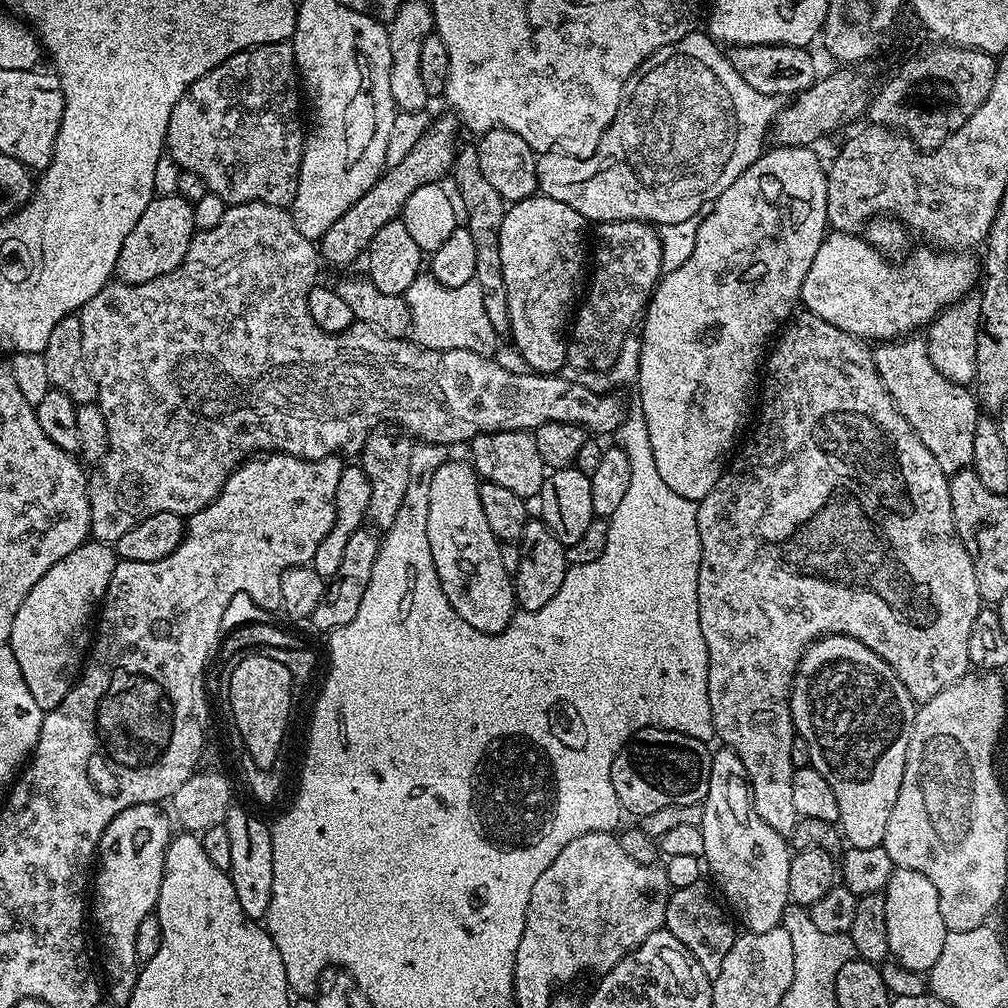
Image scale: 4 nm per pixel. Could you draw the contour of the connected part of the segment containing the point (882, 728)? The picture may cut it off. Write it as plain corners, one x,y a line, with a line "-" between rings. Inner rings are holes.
821,636
806,649
804,657
800,659
800,664
796,667
796,676
792,679
792,694
788,697
788,701
796,734
806,738
806,746
810,746
811,767
816,768
818,774
822,774
822,778
826,778
826,782
830,782
830,786
834,790
834,798
838,798
838,814
840,815
838,827
843,839
853,848
883,845
886,822
890,818
890,810
894,810
894,801
898,798
898,790
902,786
902,770
906,770
906,750
910,746
910,730
914,726
916,717
917,705
910,698
906,686
902,686
898,674
894,674
894,670
890,670
890,666
886,662
882,662
882,658
878,658
878,654
874,654
874,650
862,646
862,642
849,636

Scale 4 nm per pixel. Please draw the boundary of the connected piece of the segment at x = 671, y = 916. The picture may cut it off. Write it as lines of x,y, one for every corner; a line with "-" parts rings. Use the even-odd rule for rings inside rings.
701,882
694,886
682,886
669,895
664,927
670,934
674,934
674,938
678,938
678,942
682,942
682,946
686,946
686,950
690,950
690,954
698,962
698,966
702,966
705,974
709,978
715,978
722,970
722,962
726,959
726,954
730,954
730,946
734,946
738,928
730,919
725,905
717,899
711,887
707,888
706,884

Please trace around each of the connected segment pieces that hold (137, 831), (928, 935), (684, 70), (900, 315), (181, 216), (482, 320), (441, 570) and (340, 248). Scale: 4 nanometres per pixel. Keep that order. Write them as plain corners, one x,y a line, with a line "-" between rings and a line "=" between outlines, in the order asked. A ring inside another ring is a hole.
139,804
130,806
119,812
106,826
106,830
100,839
98,849
98,868
100,873
94,876
94,891
90,896
90,916
96,919
96,928
100,931
100,944
108,955
108,972
116,981
107,985
106,992
112,995
112,1000
120,1006
126,1006
130,1002
130,994
134,994
136,985
136,973
138,961
134,950
134,938
138,938
138,926
142,918
153,915
158,902
158,890
162,886
164,877
164,859
168,842
174,835
174,829
168,825
166,817
160,813
161,809
155,804
=
896,868
883,893
886,898
886,938
891,959
896,959
908,972
928,974
942,954
943,943
949,934
938,910
938,890
934,890
934,882
930,882
926,874
918,874
918,870
=
694,30
686,38
674,42
670,46
662,46
662,50
658,50
653,56
646,58
646,62
642,62
642,66
638,66
638,70
634,70
634,74
626,82
614,122
610,122
610,126
598,142
598,150
594,150
594,154
590,154
590,158
567,156
564,152
553,150
543,153
537,159
539,195
554,198
554,202
563,202
565,206
570,206
570,210
578,210
578,214
582,214
585,221
596,220
595,222
600,224
611,220
647,220
653,226
663,226
686,222
697,215
696,211
699,208
707,209
712,201
718,199
722,194
722,190
726,190
726,186
730,186
730,182
734,182
734,178
741,176
765,151
772,120
778,111
777,97
767,96
754,90
754,86
749,86
746,78
742,78
742,74
738,74
738,70
734,70
731,59
723,50
725,51
711,36
703,31
=
829,231
822,246
818,246
818,254
814,254
814,262
810,262
810,270
802,282
800,304
808,307
805,309
811,315
822,318
830,322
830,326
838,326
838,330
846,330
865,342
883,342
907,337
931,324
937,314
943,312
948,305
963,300
977,287
982,276
981,265
977,257
976,260
972,257
971,251
932,248
920,248
917,252
915,249
903,263
893,262
873,248
863,235
=
178,194
172,196
157,195
142,210
142,218
134,222
134,230
126,234
126,242
122,242
122,250
118,254
115,279
121,284
141,284
154,278
162,278
162,274
170,274
186,258
186,250
190,250
192,237
198,231
196,212
193,201
182,198
=
430,274
417,276
415,282
405,290
404,300
408,303
409,312
412,315
410,336
415,343
421,344
423,348
465,348
471,352
477,352
483,356
492,356
495,353
498,334
494,326
490,326
490,318
486,309
482,306
482,293
478,290
478,282
471,280
466,286
442,286
=
445,459
444,464
438,466
438,470
434,472
434,479
430,482
430,510
426,521
426,534
430,538
430,554
434,558
438,582
450,606
454,606
456,613
464,622
470,622
474,630
498,633
507,628
518,605
513,577
508,576
506,566
502,566
501,541
496,539
494,530
490,530
490,522
486,522
486,510
482,510
481,483
475,468
467,459
=
455,115
440,116
431,121
428,131
422,134
418,142
414,142
414,150
402,158
400,164
391,165
380,179
334,222
319,237
318,252
323,263
328,264
352,264
356,259
363,257
368,251
370,238
386,226
386,222
397,219
406,206
407,199
418,190
419,187
427,184
434,184
443,181
451,173
452,163
456,161
458,143
456,144
456,131
461,131
462,125

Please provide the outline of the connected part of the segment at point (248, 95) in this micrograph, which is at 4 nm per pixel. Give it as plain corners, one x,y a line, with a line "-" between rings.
291,43
259,44
253,48
247,48
230,58
226,58
226,62
214,66
214,70
202,74
202,78
198,78
198,82
190,85
186,90
186,94
182,94
182,98
178,98
178,102
174,106
174,114
170,114
170,126
166,130
166,138
164,139
167,155
169,157
172,155
172,160
177,164
175,166
177,169
198,174
206,182
209,193
213,197
216,195
218,199
225,200
223,202
225,205
231,206
233,204
245,204
246,202
261,200
270,206
288,208
298,194
300,167
306,163
304,150
306,128
305,125
300,125
300,104
302,108
302,88
298,83
296,59
294,58
294,50

